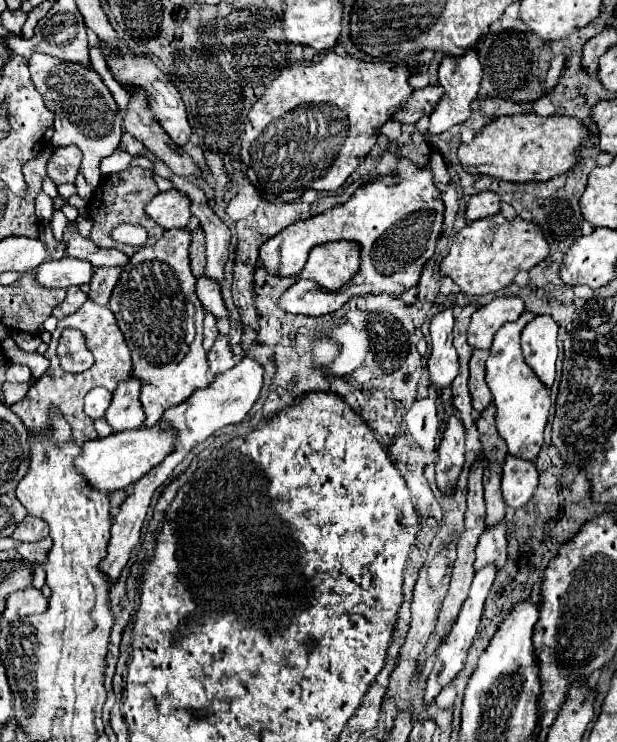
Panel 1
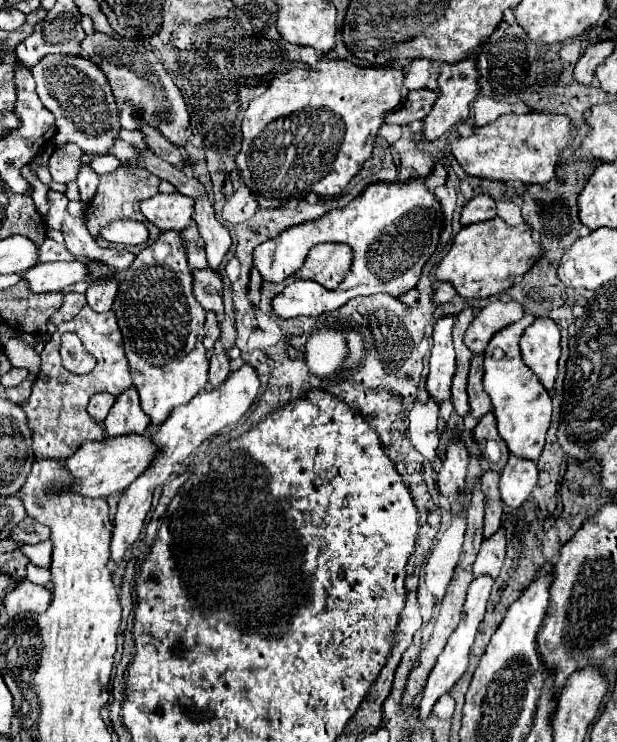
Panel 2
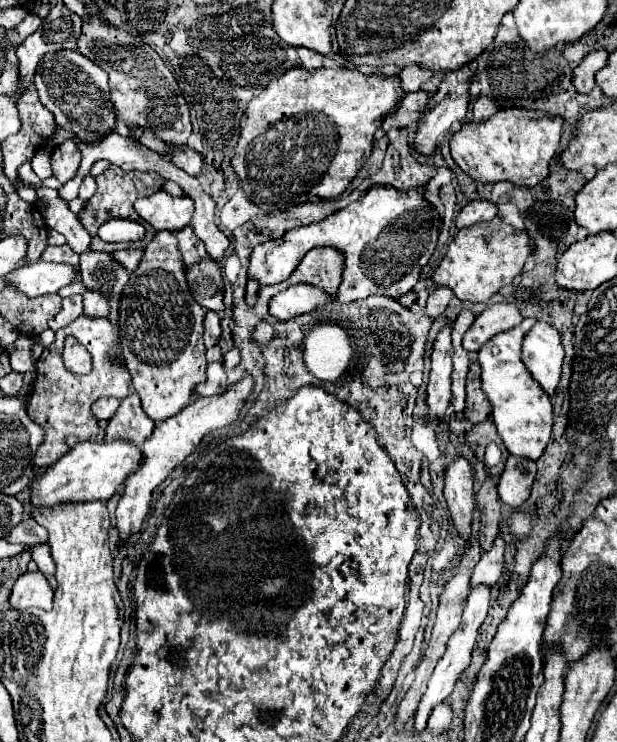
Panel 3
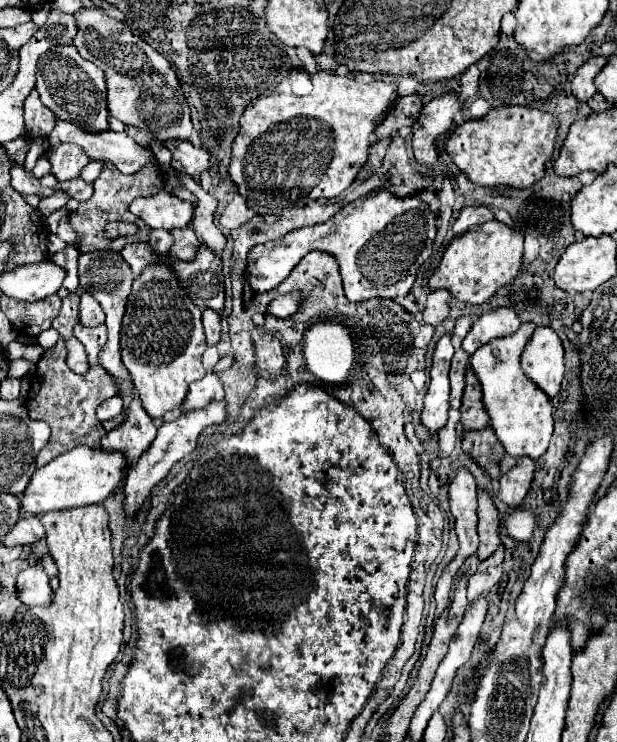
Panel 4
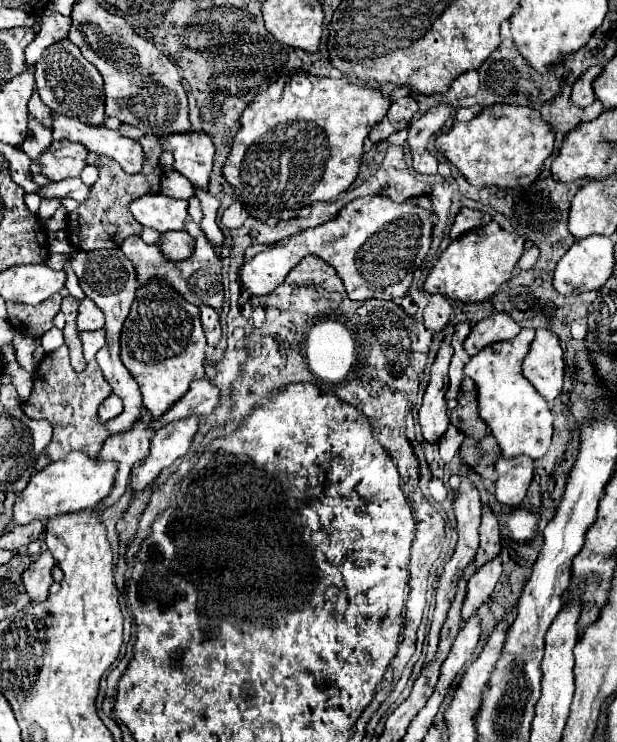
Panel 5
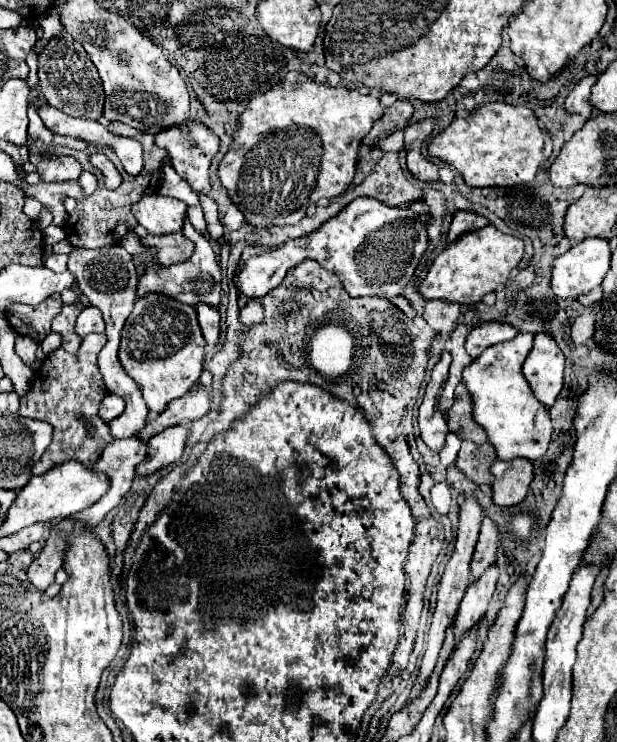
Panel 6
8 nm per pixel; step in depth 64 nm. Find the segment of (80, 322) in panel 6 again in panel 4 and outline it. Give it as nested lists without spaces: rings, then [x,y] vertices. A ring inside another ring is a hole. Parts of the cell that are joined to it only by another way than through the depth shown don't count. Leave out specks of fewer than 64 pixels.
[[[88,292],[82,294],[80,322],[86,324],[86,326],[96,326],[96,324],[104,322],[104,310],[100,308],[100,304],[96,304],[96,298],[88,296]]]

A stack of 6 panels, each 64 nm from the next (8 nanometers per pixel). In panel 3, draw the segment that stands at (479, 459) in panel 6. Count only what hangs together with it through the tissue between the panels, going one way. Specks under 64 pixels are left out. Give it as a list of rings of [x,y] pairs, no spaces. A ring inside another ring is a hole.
[[[488,420],[488,422],[474,424],[474,426],[472,426],[472,430],[470,430],[466,436],[468,436],[468,438],[466,438],[468,446],[476,452],[476,456],[478,456],[480,460],[484,458],[484,448],[486,448],[486,444],[488,444],[488,442],[496,442],[496,444],[500,446],[500,450],[502,450],[502,462],[500,462],[496,468],[488,470],[492,476],[500,476],[500,472],[502,472],[502,468],[504,468],[504,464],[506,464],[506,458],[508,458],[510,454],[508,454],[508,450],[506,450],[506,446],[504,446],[504,442],[500,440],[500,436],[498,436],[498,432],[496,432],[494,422],[492,422],[492,420]]]

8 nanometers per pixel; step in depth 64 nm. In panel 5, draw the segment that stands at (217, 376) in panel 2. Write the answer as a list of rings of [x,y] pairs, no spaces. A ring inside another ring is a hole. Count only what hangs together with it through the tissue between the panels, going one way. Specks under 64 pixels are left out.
[[[202,378],[196,380],[192,388],[162,418],[164,422],[174,422],[174,420],[188,418],[192,414],[208,416],[218,402],[220,402],[220,390],[216,388],[216,384],[208,378]]]

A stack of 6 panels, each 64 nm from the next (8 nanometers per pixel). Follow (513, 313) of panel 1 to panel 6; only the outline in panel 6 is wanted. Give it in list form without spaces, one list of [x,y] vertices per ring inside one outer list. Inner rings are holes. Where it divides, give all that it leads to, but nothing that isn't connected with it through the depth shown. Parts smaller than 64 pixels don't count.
[[[484,322],[480,326],[476,326],[474,330],[470,330],[468,338],[466,338],[466,352],[476,358],[484,348],[494,346],[498,342],[506,342],[512,340],[516,336],[516,328],[510,326],[508,322]]]

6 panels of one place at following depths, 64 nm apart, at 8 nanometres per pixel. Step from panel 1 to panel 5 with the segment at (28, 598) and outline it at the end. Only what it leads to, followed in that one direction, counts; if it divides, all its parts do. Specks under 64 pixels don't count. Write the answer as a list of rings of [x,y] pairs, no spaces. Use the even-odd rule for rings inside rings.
[[[44,552],[22,572],[22,584],[26,594],[30,596],[30,602],[44,602],[48,598],[48,590],[52,584],[52,566],[56,560],[52,558],[50,552]]]

